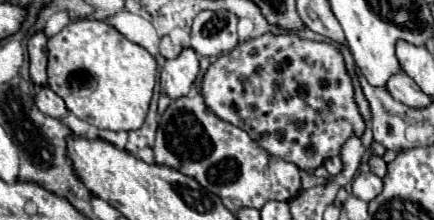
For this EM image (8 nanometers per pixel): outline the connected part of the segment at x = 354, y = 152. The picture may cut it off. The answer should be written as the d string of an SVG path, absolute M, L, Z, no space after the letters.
M352 134L352 138L348 138L348 142L344 142L344 146L340 150L340 158L344 162L344 170L334 176L338 180L338 184L342 184L342 186L350 184L350 180L354 178L364 154L366 154L366 148L364 148L360 136Z

